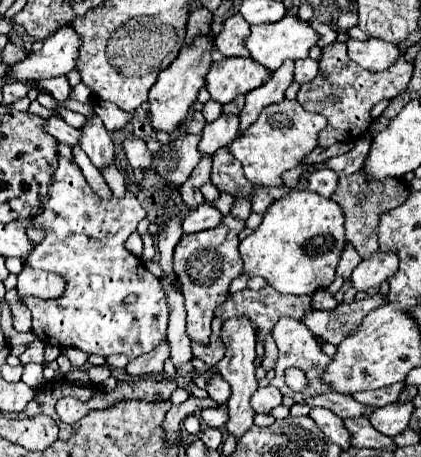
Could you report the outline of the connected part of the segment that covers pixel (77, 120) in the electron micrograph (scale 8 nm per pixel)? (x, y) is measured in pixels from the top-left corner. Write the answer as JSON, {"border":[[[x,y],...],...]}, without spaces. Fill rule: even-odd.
{"border":[[[56,107],[56,113],[68,123],[68,125],[72,125],[72,127],[80,127],[86,119],[84,119],[84,115],[80,115],[80,113],[76,113],[76,111],[70,111],[70,109],[66,109],[66,107]]]}

